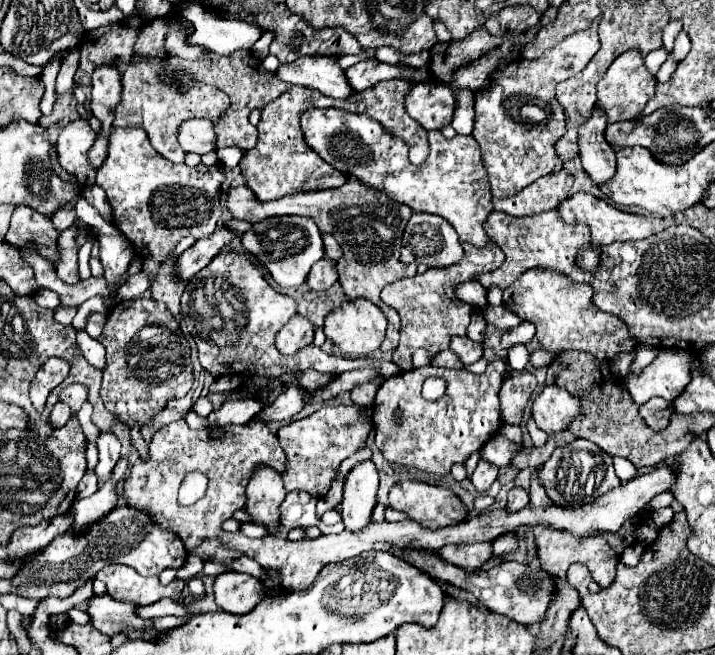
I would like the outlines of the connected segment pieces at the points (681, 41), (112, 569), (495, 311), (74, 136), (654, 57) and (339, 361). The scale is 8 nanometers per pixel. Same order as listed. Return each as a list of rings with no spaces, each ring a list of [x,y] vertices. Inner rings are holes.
[[[680,30],[680,34],[676,36],[676,42],[674,42],[674,50],[672,50],[676,62],[682,60],[682,56],[686,56],[688,50],[690,50],[690,36],[686,34],[686,30]]]
[[[110,564],[96,578],[106,584],[110,596],[118,596],[118,600],[134,600],[138,606],[148,606],[162,598],[178,600],[182,588],[186,586],[180,578],[174,578],[170,584],[162,584],[158,576],[144,578],[134,568],[120,564]]]
[[[488,306],[486,310],[486,320],[490,320],[492,326],[500,328],[502,332],[522,324],[522,320],[518,316],[514,316],[506,306]]]
[[[82,118],[66,124],[56,142],[60,166],[66,172],[74,174],[84,188],[92,186],[96,178],[96,168],[88,160],[88,152],[94,146],[94,142],[96,134],[90,128],[88,120]]]
[[[658,48],[658,50],[650,52],[650,54],[644,58],[646,68],[648,68],[652,74],[656,74],[656,72],[658,72],[658,68],[660,68],[660,64],[666,60],[666,56],[668,56],[668,52],[666,52],[664,48]]]
[[[224,250],[212,258],[212,262],[202,268],[188,284],[182,294],[182,314],[188,326],[188,332],[194,336],[200,364],[214,378],[226,374],[242,374],[264,376],[264,378],[280,378],[286,372],[304,372],[308,368],[324,374],[342,374],[350,368],[362,368],[362,364],[370,364],[370,358],[342,358],[334,354],[326,354],[320,347],[311,344],[298,351],[294,358],[286,358],[274,346],[274,336],[278,328],[296,312],[296,302],[290,296],[276,292],[264,278],[260,266],[256,266],[244,252]],[[192,304],[210,304],[214,306],[214,314],[204,318],[192,308]]]

